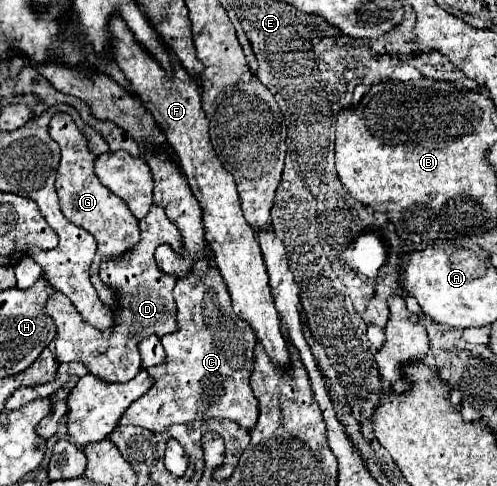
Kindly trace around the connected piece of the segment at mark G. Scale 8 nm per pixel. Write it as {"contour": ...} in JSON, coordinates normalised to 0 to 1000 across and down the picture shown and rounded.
{"contour":[[[111,233],[103,253],[99,253],[99,278],[119,294],[123,302],[123,340],[115,348],[115,397],[119,397],[119,418],[123,418],[123,434],[127,442],[159,463],[163,471],[179,475],[191,496],[195,496],[195,521],[187,533],[187,591],[199,607],[199,615],[207,619],[211,632],[223,636],[223,644],[239,640],[239,603],[219,591],[215,582],[203,578],[199,570],[199,549],[207,537],[215,533],[239,533],[247,529],[264,508],[272,508],[284,492],[280,467],[276,467],[276,451],[272,442],[260,434],[256,418],[227,401],[191,360],[187,344],[191,344],[191,315],[179,307],[179,290],[175,282],[159,270],[159,261],[151,257],[151,249],[143,245],[139,233]]]}

